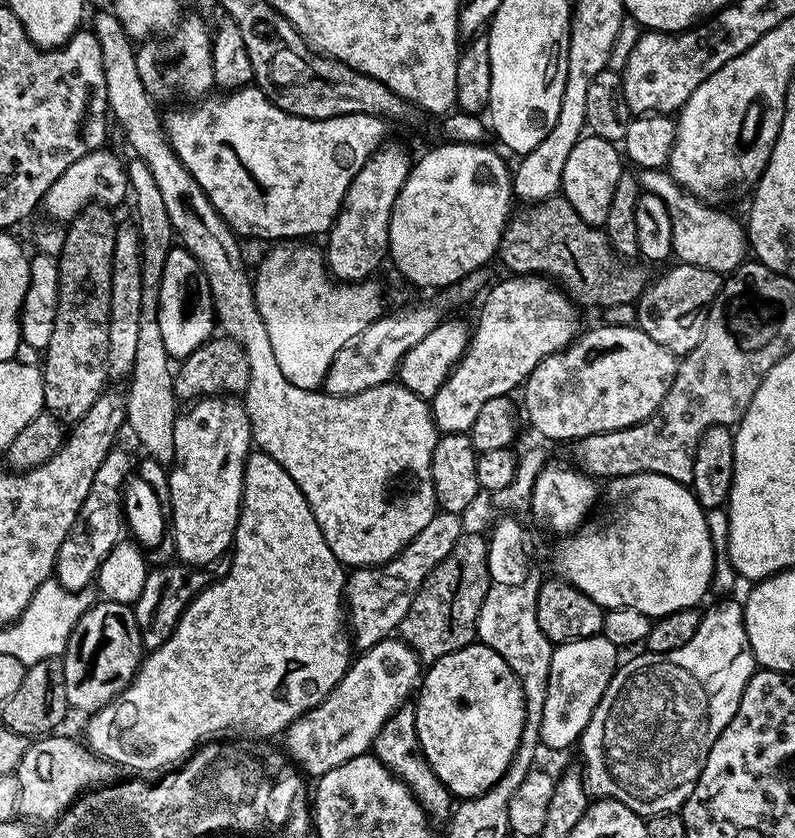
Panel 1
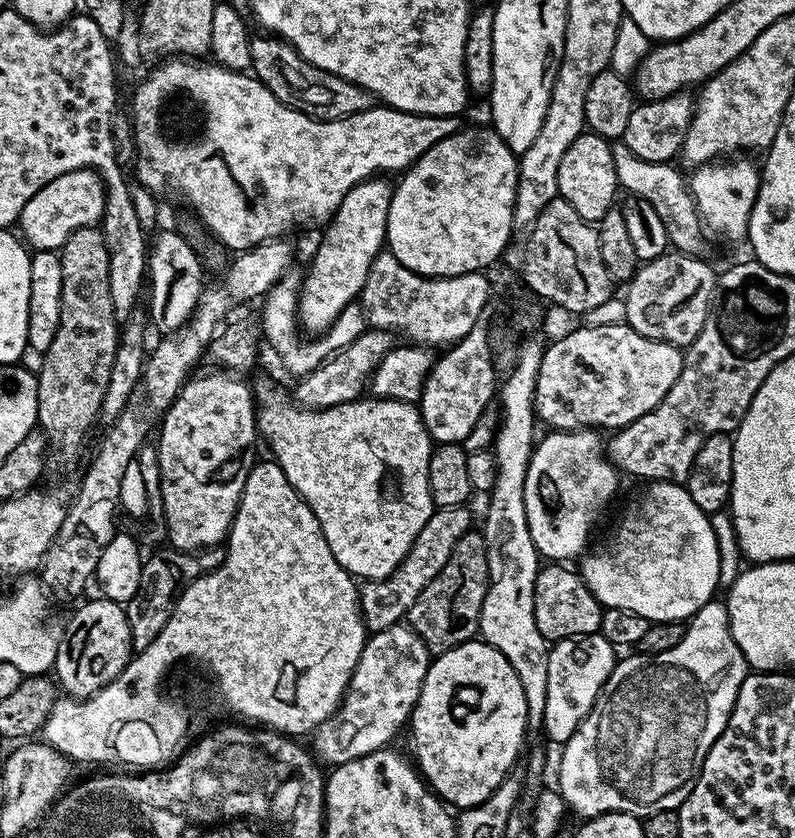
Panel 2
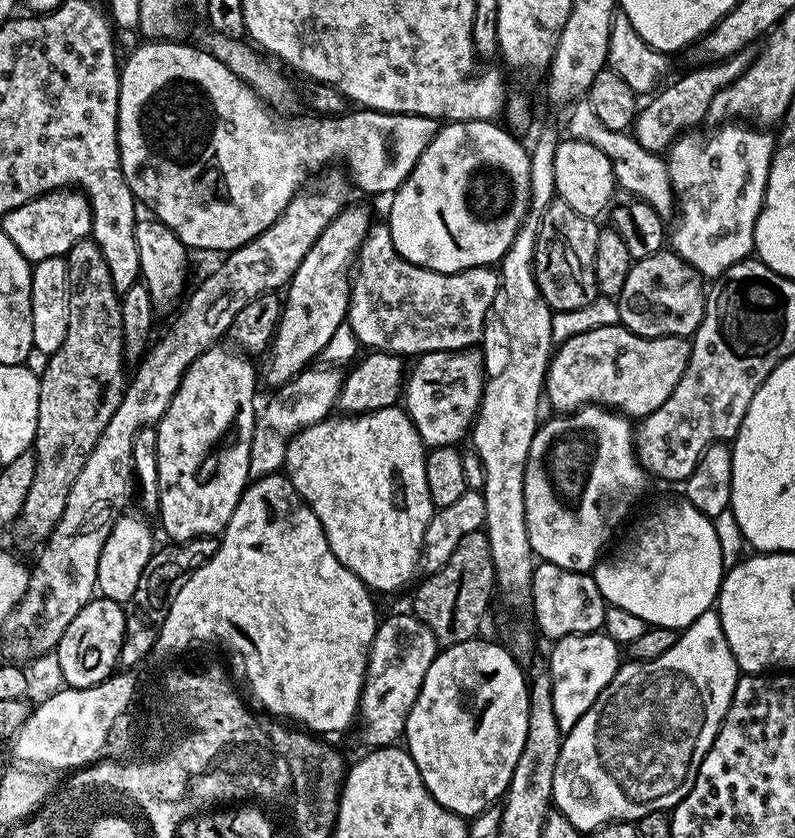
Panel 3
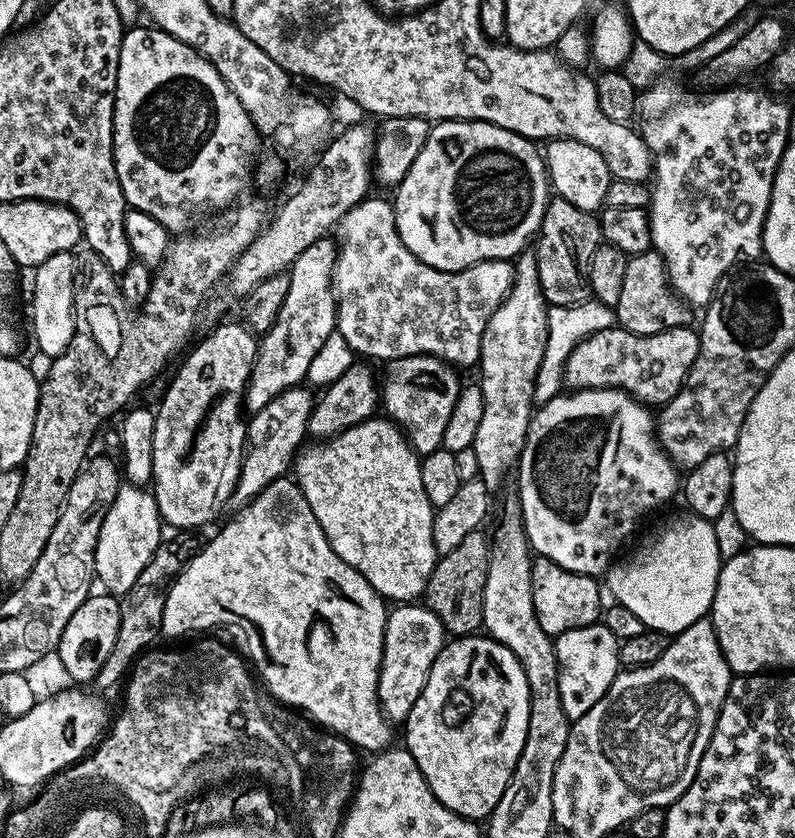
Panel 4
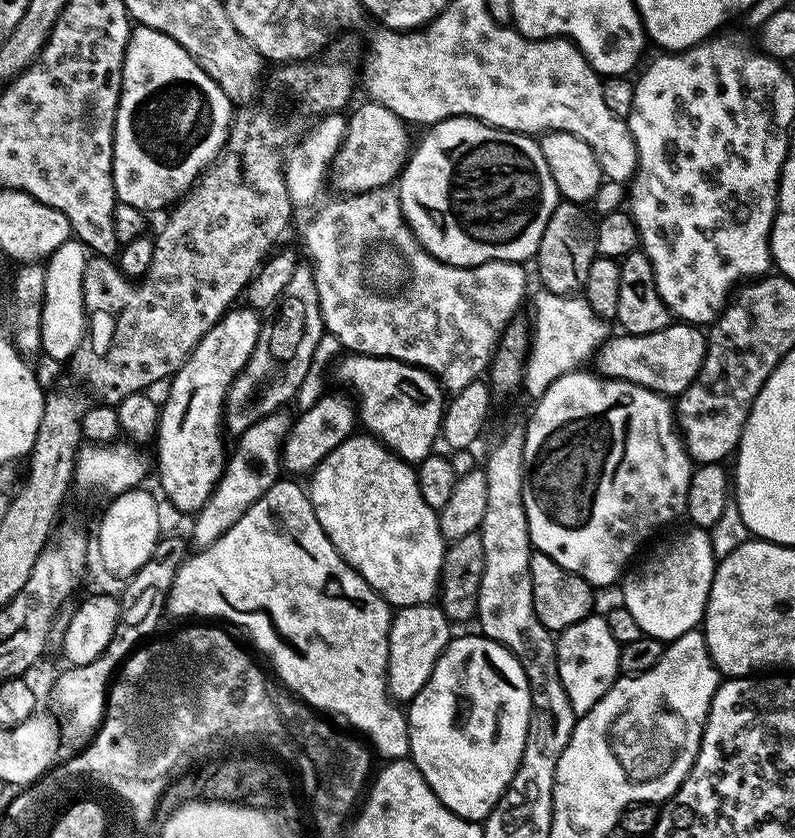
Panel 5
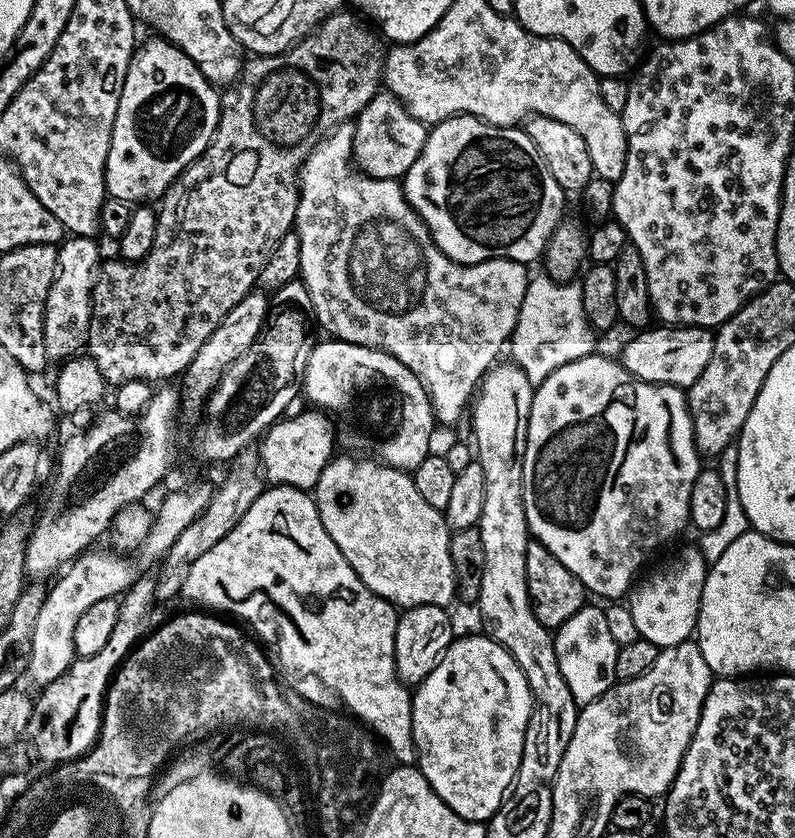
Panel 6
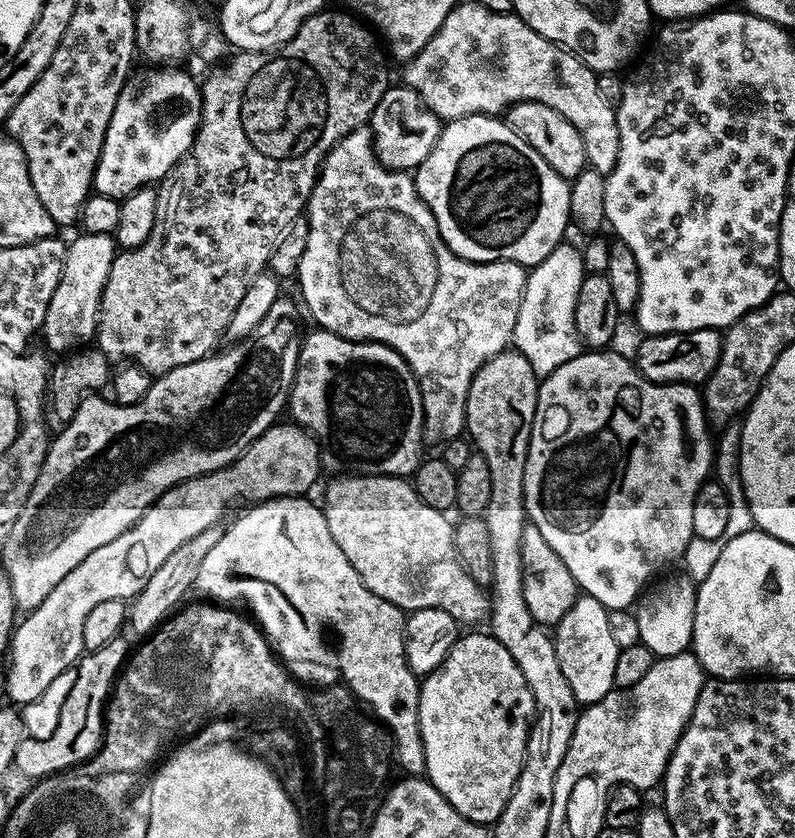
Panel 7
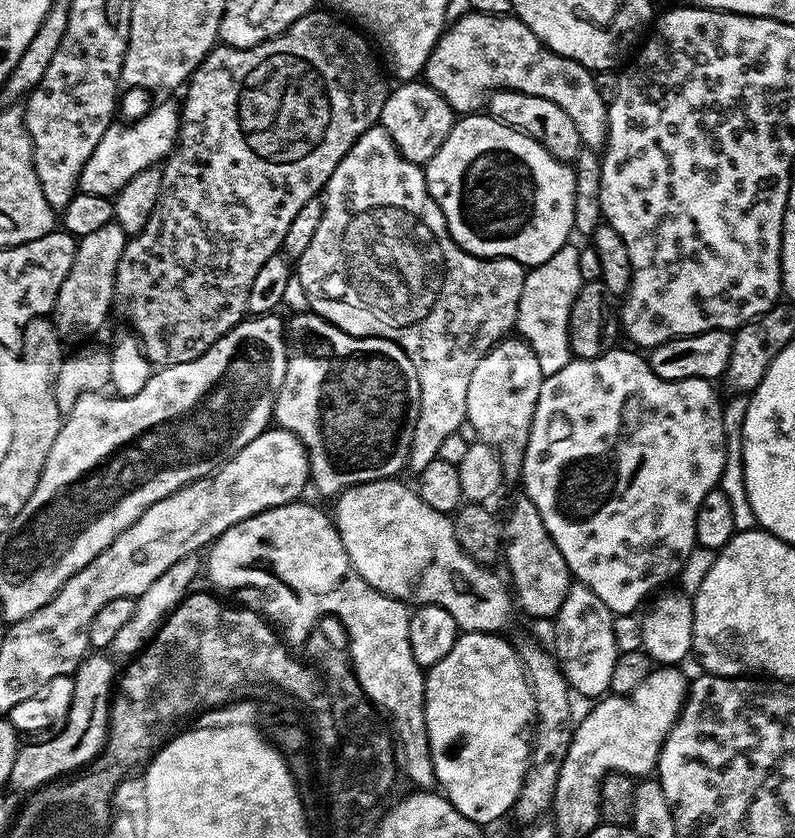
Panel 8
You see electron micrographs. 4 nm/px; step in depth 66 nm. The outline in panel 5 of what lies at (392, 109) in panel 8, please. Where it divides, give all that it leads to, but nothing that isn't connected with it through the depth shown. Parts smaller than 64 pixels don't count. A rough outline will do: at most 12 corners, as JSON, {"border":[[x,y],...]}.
{"border":[[357,103],[330,165],[331,187],[389,187],[410,155],[409,125]]}

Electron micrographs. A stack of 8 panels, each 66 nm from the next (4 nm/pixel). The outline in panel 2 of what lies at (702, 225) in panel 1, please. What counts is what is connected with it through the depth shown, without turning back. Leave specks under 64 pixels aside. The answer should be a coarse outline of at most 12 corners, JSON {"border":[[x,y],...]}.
{"border":[[613,143],[617,185],[654,206],[669,245],[699,253],[700,215],[676,164]]}

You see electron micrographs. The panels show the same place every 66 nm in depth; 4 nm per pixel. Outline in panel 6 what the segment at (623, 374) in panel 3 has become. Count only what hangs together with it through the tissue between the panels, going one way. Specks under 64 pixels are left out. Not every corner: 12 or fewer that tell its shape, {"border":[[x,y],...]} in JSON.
{"border":[[637,331],[618,359],[638,380],[687,390],[710,362],[713,333]]}

